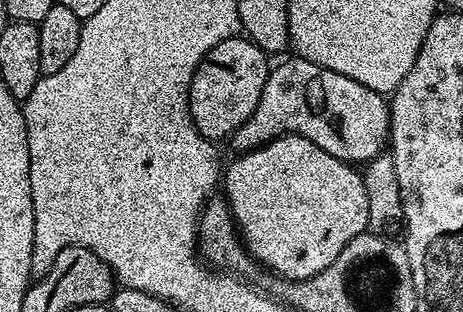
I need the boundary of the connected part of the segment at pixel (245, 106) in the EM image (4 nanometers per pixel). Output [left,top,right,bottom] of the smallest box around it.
[189,35,269,142]

